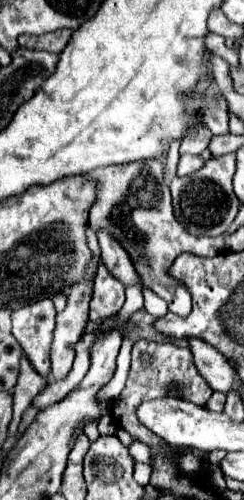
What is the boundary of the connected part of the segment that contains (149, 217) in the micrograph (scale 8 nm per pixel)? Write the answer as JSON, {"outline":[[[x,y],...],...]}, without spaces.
{"outline":[[[148,159],[146,163],[126,163],[126,165],[114,165],[114,167],[100,167],[98,171],[86,173],[86,177],[90,177],[96,183],[96,199],[90,207],[90,225],[96,231],[102,227],[108,229],[122,243],[122,247],[130,253],[134,267],[136,267],[138,275],[142,277],[144,285],[154,289],[168,303],[168,309],[174,315],[188,315],[192,311],[190,293],[182,283],[174,281],[168,275],[168,267],[174,263],[174,259],[180,253],[194,253],[200,257],[218,255],[224,249],[224,237],[194,237],[176,221],[174,211],[172,211],[172,203],[170,203],[170,189],[164,179],[164,173],[162,173],[162,161],[158,161],[158,159]]]}

